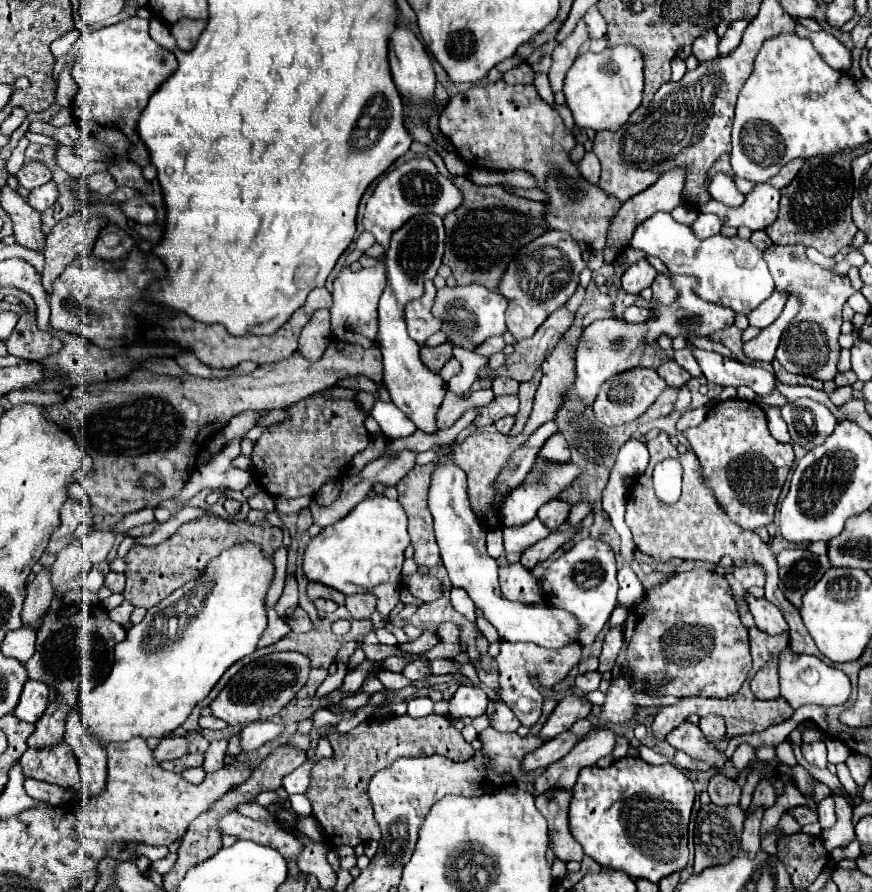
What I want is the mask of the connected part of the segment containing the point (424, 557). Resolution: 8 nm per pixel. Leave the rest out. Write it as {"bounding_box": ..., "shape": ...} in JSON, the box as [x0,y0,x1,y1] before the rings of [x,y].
{"bounding_box":[399,464,441,568],"shape":[[[433,464],[411,468],[399,482],[399,502],[409,518],[409,536],[415,546],[415,562],[419,566],[435,568],[441,560],[439,548],[433,536],[433,522],[427,508],[427,492],[429,492],[429,474]]]}

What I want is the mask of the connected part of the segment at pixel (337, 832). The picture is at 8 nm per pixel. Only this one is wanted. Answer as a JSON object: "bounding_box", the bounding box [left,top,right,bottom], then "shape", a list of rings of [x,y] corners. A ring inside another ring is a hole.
{"bounding_box":[305,714,473,846],"shape":[[[409,714],[391,716],[391,718],[371,718],[361,722],[347,734],[329,732],[325,738],[331,742],[335,758],[321,758],[315,762],[311,770],[311,782],[305,792],[313,806],[313,816],[321,824],[325,840],[331,846],[357,846],[361,842],[379,840],[381,830],[377,820],[373,818],[373,806],[367,796],[367,784],[375,772],[387,768],[397,758],[403,756],[429,756],[441,754],[451,760],[469,760],[473,756],[473,748],[463,740],[461,732],[455,730],[453,722],[429,714],[425,718],[411,718]]]}

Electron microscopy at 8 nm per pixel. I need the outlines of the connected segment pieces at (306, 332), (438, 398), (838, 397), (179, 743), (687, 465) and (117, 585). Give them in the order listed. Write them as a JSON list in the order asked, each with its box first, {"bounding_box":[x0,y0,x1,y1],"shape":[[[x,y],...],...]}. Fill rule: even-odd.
[{"bounding_box":[297,310,333,361],"shape":[[[317,310],[309,324],[301,330],[301,336],[299,336],[299,346],[297,346],[297,352],[301,356],[305,356],[307,360],[317,361],[321,358],[324,351],[331,340],[333,335],[331,334],[329,324],[329,310]]]},{"bounding_box":[377,214,447,434],"shape":[[[421,214],[409,220],[403,228],[393,232],[391,246],[385,254],[387,264],[387,286],[379,300],[379,336],[377,344],[383,352],[383,366],[385,366],[385,386],[391,394],[393,404],[413,420],[413,424],[425,432],[435,434],[439,432],[435,416],[443,402],[443,396],[447,388],[443,386],[441,376],[429,372],[425,364],[419,360],[419,344],[411,340],[405,328],[403,308],[409,300],[423,296],[423,286],[427,280],[433,280],[437,274],[437,268],[441,266],[445,246],[445,230],[443,230],[443,218],[433,214]]]},{"bounding_box":[829,386,851,406],"shape":[[[841,386],[841,388],[835,388],[833,392],[829,392],[829,398],[831,398],[831,402],[833,404],[837,404],[837,406],[841,406],[841,404],[845,404],[847,400],[851,400],[851,386]]]},{"bounding_box":[153,736,189,762],"shape":[[[173,736],[173,738],[163,738],[161,744],[153,750],[155,760],[163,762],[163,760],[175,760],[181,758],[189,752],[189,742],[183,736]]]},{"bounding_box":[625,432,825,658],"shape":[[[660,432],[658,436],[649,440],[647,448],[649,448],[649,454],[651,454],[649,468],[645,470],[645,474],[641,474],[637,478],[637,482],[633,482],[633,488],[631,488],[629,500],[627,500],[627,512],[625,512],[625,524],[629,526],[629,530],[633,534],[635,548],[639,552],[655,558],[655,560],[661,560],[661,562],[681,558],[681,560],[707,560],[707,562],[719,564],[719,560],[723,556],[731,556],[737,566],[747,566],[749,560],[757,560],[757,564],[767,574],[765,596],[773,606],[777,606],[781,610],[781,614],[785,616],[785,620],[791,628],[791,648],[793,648],[793,652],[813,654],[813,656],[825,658],[819,652],[819,648],[815,646],[807,628],[803,626],[799,610],[777,588],[777,582],[779,582],[777,560],[775,560],[771,548],[761,540],[761,536],[757,532],[743,530],[741,526],[731,522],[731,518],[725,514],[721,504],[717,504],[713,490],[705,484],[705,476],[703,476],[703,470],[701,470],[697,456],[691,454],[691,452],[679,456],[679,452],[671,446],[669,435],[664,432]],[[675,456],[679,456],[681,464],[683,464],[683,494],[675,504],[663,504],[655,496],[651,474],[653,474],[655,464],[659,464],[665,458],[675,458]]]},{"bounding_box":[105,570,125,592],"shape":[[[111,570],[111,572],[105,576],[105,586],[107,586],[111,592],[123,592],[123,588],[125,588],[125,576]]]}]

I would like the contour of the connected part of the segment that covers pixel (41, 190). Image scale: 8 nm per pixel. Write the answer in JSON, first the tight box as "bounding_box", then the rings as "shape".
{"bounding_box":[29,180,57,212],"shape":[[[51,180],[51,182],[47,182],[47,184],[43,184],[43,186],[39,186],[39,188],[33,188],[31,192],[29,192],[29,206],[33,208],[33,210],[37,210],[37,212],[43,212],[43,210],[47,210],[49,206],[53,206],[55,204],[55,200],[57,200],[57,184]]]}

